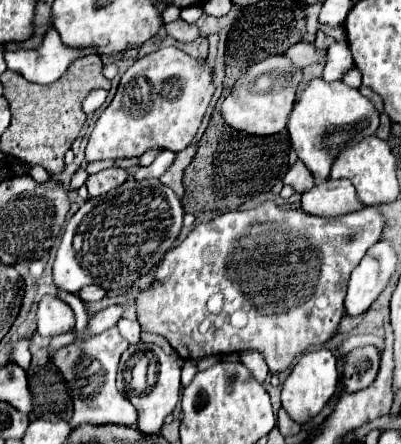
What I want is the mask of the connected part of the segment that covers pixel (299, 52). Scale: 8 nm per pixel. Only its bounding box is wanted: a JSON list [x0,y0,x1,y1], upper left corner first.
[284,43,318,69]

